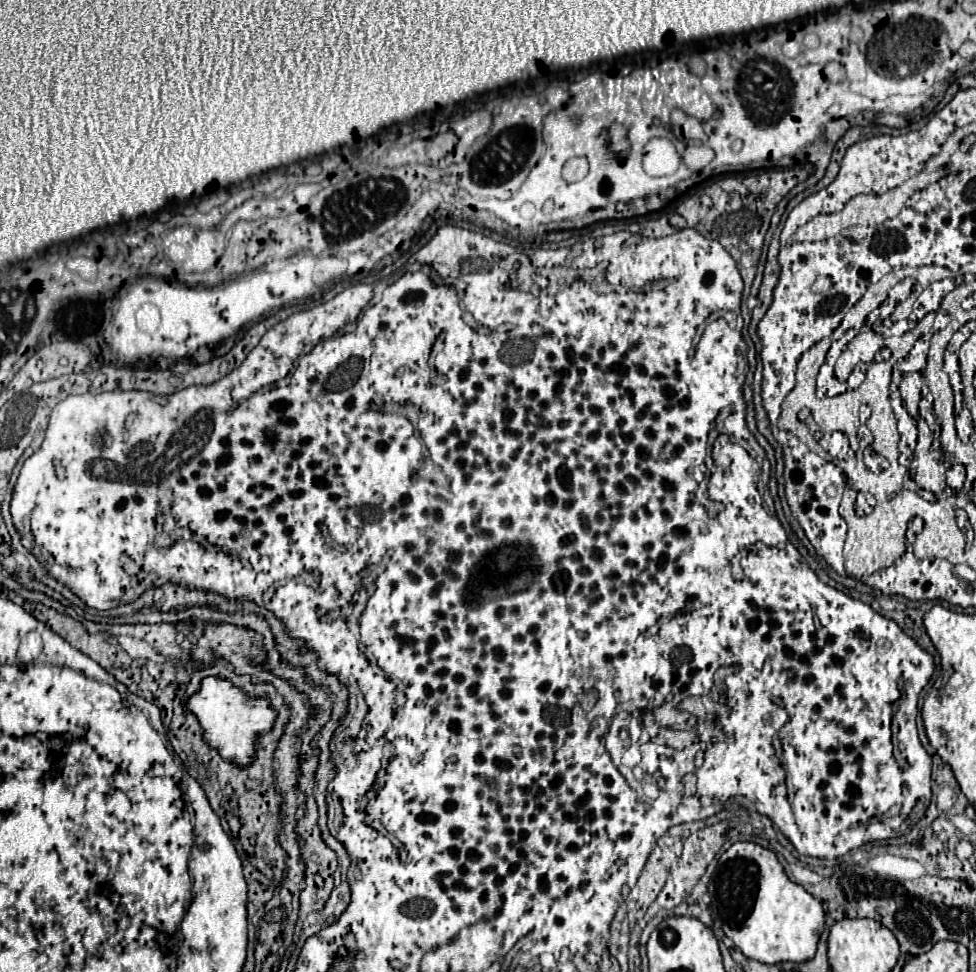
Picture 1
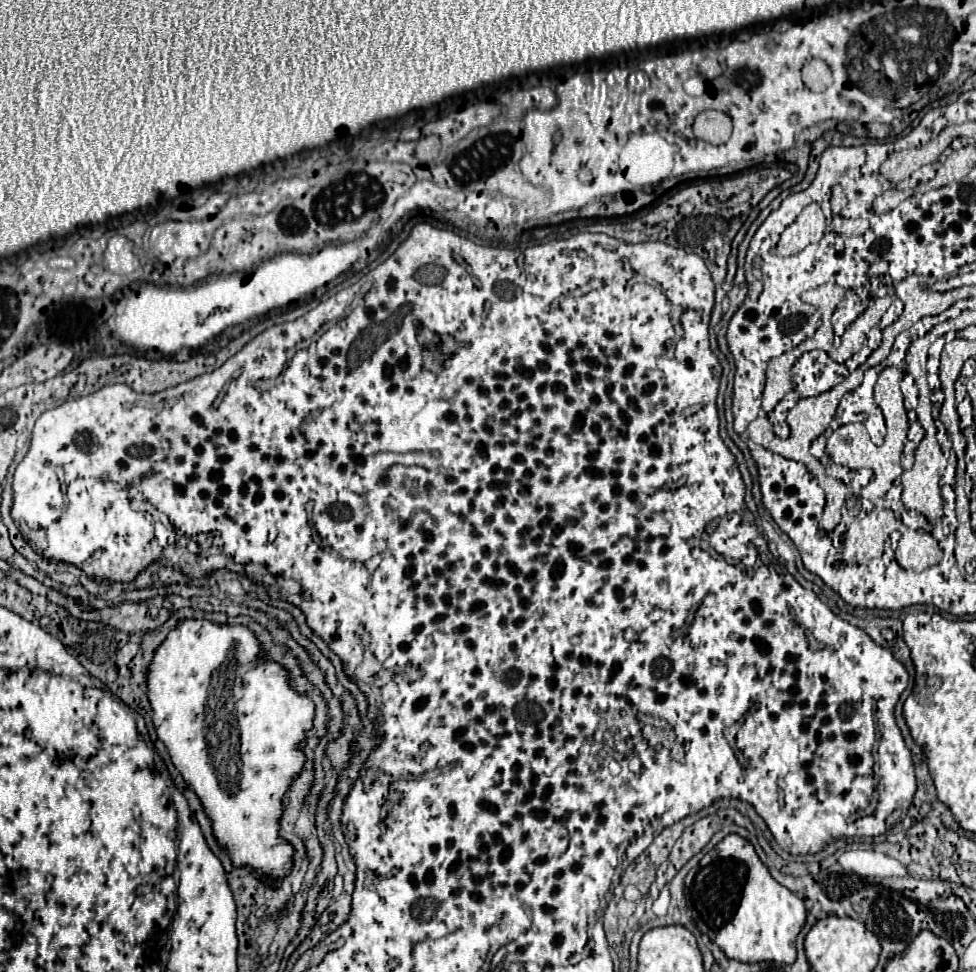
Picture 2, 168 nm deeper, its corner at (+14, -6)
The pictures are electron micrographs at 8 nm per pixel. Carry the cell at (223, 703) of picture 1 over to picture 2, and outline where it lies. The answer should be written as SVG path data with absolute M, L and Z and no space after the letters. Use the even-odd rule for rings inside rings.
M193 618L179 620L177 626L169 630L167 638L155 648L153 660L147 668L147 698L151 702L155 732L157 732L159 740L163 740L163 744L167 746L171 762L175 764L175 768L181 772L181 776L185 778L189 788L199 796L205 814L211 820L213 836L215 836L217 844L229 854L233 866L237 866L237 868L249 866L259 876L261 882L269 882L273 888L277 888L279 882L283 878L287 878L291 874L291 868L293 868L295 848L293 848L291 842L287 842L285 838L279 836L279 822L281 822L281 816L283 816L283 796L289 790L289 786L293 784L293 780L301 774L303 764L305 764L303 746L307 742L307 732L313 728L313 716L315 716L313 700L307 698L305 694L299 694L295 688L291 688L291 674L281 664L267 662L263 658L261 642L257 640L253 630L249 630L247 626L241 626L241 624L237 624L237 626L233 626L233 624L211 624L209 620L193 620Z

